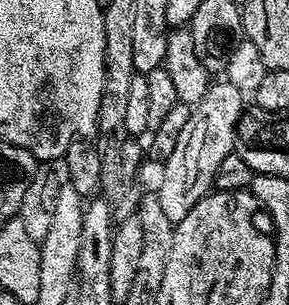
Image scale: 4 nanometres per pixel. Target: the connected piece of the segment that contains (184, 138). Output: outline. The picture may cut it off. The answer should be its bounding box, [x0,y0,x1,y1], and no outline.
[156,80,246,226]

